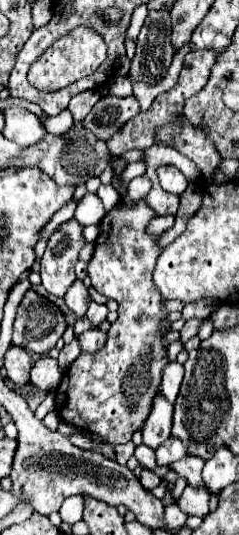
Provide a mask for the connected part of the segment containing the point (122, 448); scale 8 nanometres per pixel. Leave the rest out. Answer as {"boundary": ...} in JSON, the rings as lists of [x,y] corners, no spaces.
{"boundary":[[[129,441],[129,443],[117,445],[117,447],[115,447],[115,451],[117,451],[117,457],[115,457],[115,459],[117,459],[119,463],[123,463],[123,465],[125,465],[125,463],[127,463],[127,459],[133,455],[135,445],[133,445],[133,441]]]}

